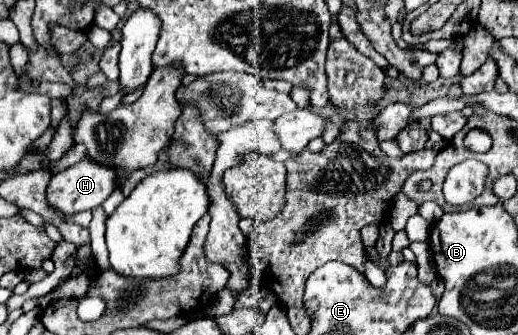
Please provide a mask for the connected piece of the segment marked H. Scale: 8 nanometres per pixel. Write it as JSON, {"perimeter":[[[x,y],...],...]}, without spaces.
{"perimeter":[[[88,155],[78,161],[76,165],[52,175],[50,179],[50,185],[48,185],[48,201],[58,207],[60,211],[64,211],[66,215],[74,215],[74,213],[80,213],[80,211],[86,211],[86,209],[94,209],[98,205],[104,203],[104,199],[120,185],[120,169],[114,169],[114,167],[106,167],[106,165],[100,165],[100,163],[94,163],[94,159],[90,159]]]}

